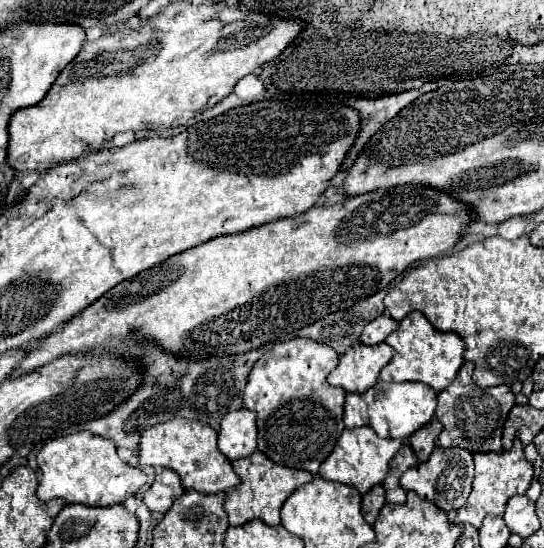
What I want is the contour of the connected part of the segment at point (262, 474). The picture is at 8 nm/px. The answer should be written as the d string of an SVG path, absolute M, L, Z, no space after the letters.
M254 451L246 459L236 459L232 461L234 473L242 479L242 483L226 493L224 501L224 511L228 515L228 525L244 525L252 519L260 519L266 525L278 525L280 523L280 507L282 503L296 491L300 485L306 485L314 479L312 473L298 471L298 469L286 469L282 465L272 463L262 451Z

